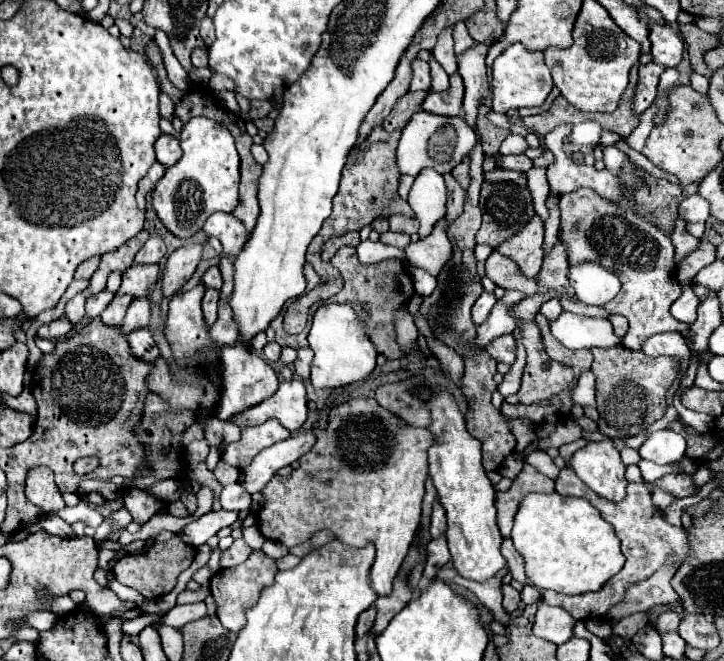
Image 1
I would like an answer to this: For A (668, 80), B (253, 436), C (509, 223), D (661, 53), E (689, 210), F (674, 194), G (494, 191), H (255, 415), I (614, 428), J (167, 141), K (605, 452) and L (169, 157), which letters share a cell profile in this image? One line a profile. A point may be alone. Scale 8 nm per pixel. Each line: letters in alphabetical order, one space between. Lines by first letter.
A
B
C G
D
E
F
H
I
J L
K

